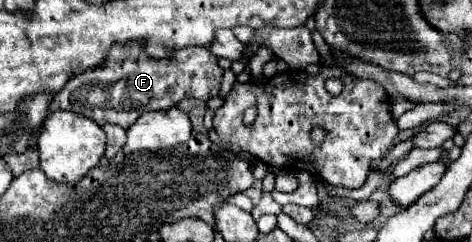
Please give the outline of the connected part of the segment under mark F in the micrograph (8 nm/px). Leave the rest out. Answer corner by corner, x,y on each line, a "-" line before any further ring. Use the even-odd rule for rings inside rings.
134,41
132,45
116,45
116,49
120,51
112,51
108,55
108,65
104,69
96,69
92,73
82,73
80,77
72,77
72,81
68,81
68,85
52,99
48,113
72,111
92,117
96,105
90,103
90,93
94,89
108,93
116,81
122,81
120,109
118,111
106,109
104,123
112,121
128,129
138,119
138,115
146,111
168,111
184,97
198,97
206,101
210,97
216,97
220,91
224,71
218,65
218,57
214,57
208,49
182,49
180,53
176,53
176,57
168,61
152,61
150,57
144,57
144,49
140,49
140,41
-
110,113
116,113
116,117
110,119

